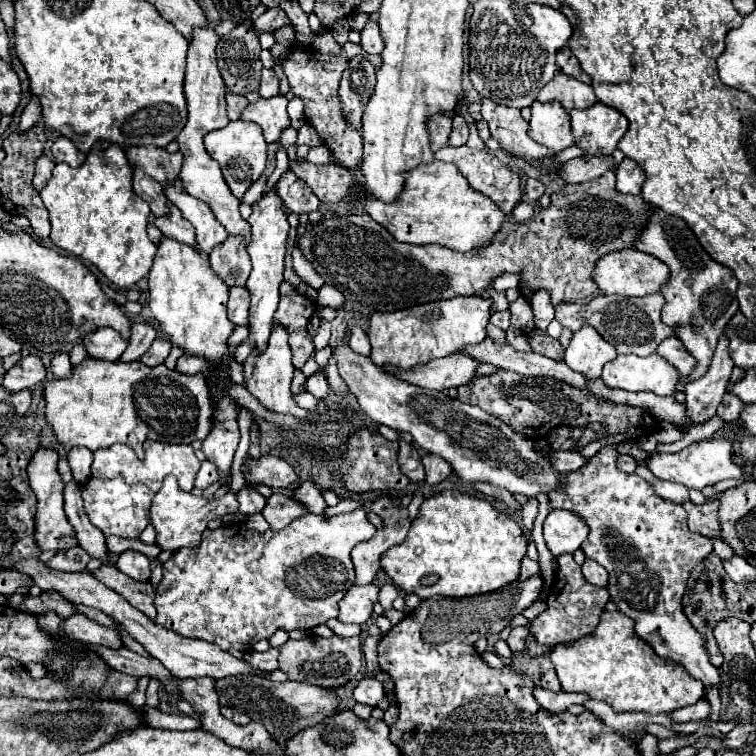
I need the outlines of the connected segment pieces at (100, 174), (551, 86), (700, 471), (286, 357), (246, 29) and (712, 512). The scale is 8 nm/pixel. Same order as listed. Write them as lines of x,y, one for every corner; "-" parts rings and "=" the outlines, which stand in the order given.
111,144
105,150
93,148
87,154
87,160
83,162
81,168
71,168
59,162
53,170
53,176
49,178
45,188
39,192
45,208
49,210
51,242
69,254
95,264
103,272
103,276
121,290
131,288
133,284
137,284
141,278
147,276
157,250
157,244
153,244
147,238
149,204
133,192
131,176
133,172
125,152
117,144
=
555,74
555,78
543,86
543,90
537,94
541,102
551,102
557,100
561,102
567,110
573,108
587,108
597,102
595,92
589,84
583,84
571,76
565,74
=
713,438
713,440
703,440
697,444
691,444
677,454
649,454
645,464
653,472
653,476
659,480
671,480
671,482
679,482
687,488
703,490
705,486
715,484
725,478
737,480
737,466
733,464
731,456
733,456
731,442
727,442
723,438
=
275,326
271,330
269,346
265,354
251,354
247,362
243,364
243,374
245,374
245,388
261,402
263,408
275,412
275,414
291,414
295,418
305,418
309,412
297,406
291,394
291,378
293,378
293,364
291,364
291,348
287,344
287,332
281,326
=
251,20
237,24
237,28
217,42
217,64
225,86
233,94
247,94
259,88
263,68
259,52
261,46
=
687,500
683,506
685,506
687,516
689,516
689,530
703,534
703,536
719,538
717,500
707,500
703,504
693,504
691,500

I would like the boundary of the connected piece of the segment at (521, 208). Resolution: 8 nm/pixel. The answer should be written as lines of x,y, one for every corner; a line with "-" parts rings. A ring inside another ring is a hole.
519,202
515,212
513,212
513,218
517,222
525,222
525,220
531,220
533,218
533,206
527,204
527,202

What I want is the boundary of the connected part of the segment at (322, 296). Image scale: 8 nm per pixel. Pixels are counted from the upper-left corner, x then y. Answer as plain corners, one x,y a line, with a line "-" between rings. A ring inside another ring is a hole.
323,286
319,290
319,298
317,302
321,302
321,306
329,306
329,308
343,308
343,294
337,294
331,286

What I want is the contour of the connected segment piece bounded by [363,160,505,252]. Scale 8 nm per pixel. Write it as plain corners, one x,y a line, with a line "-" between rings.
439,160
409,170
397,202
381,202
371,196
363,200
363,210
401,242
421,246
441,244
457,252
487,246
505,220
505,214
495,206
495,202
475,190
469,190
469,182
457,166

